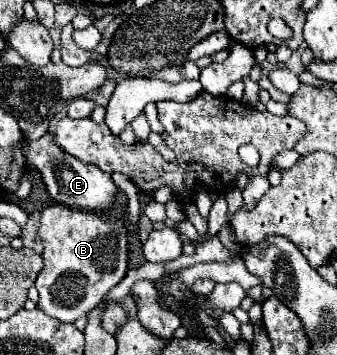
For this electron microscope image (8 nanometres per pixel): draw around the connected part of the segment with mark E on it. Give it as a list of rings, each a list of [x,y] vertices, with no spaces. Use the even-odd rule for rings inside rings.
[[[44,134],[44,138],[38,138],[36,142],[26,140],[24,142],[24,158],[26,164],[32,164],[40,170],[44,184],[48,188],[48,194],[68,206],[68,208],[80,208],[80,210],[90,210],[90,212],[102,212],[110,210],[116,202],[116,190],[118,186],[112,182],[108,172],[102,172],[100,168],[92,164],[82,164],[74,156],[68,156],[66,152],[60,152],[56,144],[52,144],[50,134]]]

